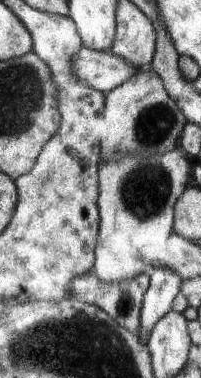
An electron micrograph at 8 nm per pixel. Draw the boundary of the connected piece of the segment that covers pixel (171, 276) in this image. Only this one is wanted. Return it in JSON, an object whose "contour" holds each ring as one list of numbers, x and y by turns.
{"contour":[[153,267,149,275,149,287,143,298,139,325,147,337,157,322,173,309,176,296,181,294,183,278,166,267]]}

